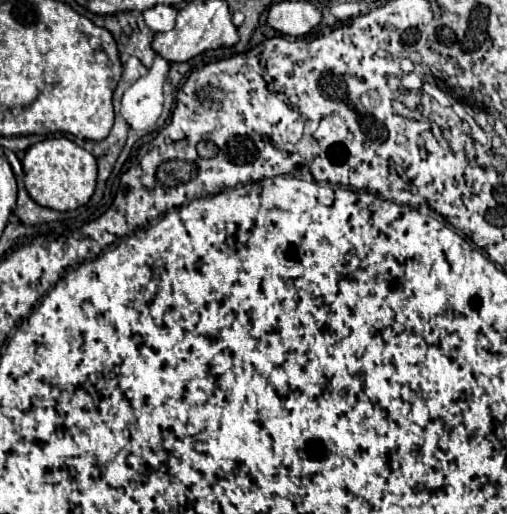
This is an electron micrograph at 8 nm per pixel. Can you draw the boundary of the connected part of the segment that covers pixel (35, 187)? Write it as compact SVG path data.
M51 138L31 146L23 158L23 182L29 196L51 210L75 210L89 202L97 184L97 162L69 138Z

